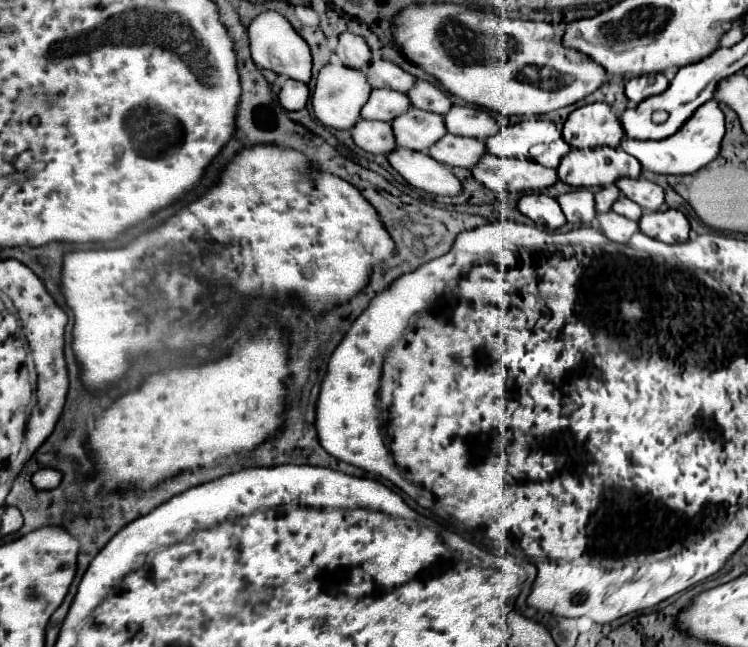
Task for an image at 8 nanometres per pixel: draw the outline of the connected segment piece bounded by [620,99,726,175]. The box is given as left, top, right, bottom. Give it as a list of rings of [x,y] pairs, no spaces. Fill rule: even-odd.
[[[710,99],[704,105],[700,105],[694,111],[694,115],[682,125],[682,129],[678,133],[674,133],[672,137],[668,137],[664,141],[636,141],[636,139],[624,137],[620,147],[626,153],[630,153],[632,157],[636,157],[640,161],[642,169],[646,169],[646,171],[666,173],[666,175],[688,175],[688,173],[696,173],[698,169],[708,165],[708,161],[714,161],[718,157],[724,133],[726,133],[724,113],[718,107],[718,103],[714,99]]]

